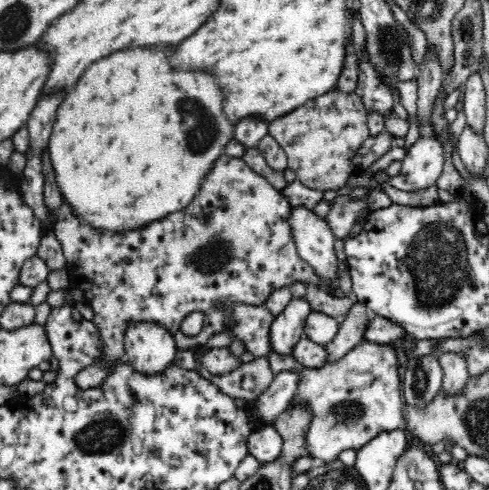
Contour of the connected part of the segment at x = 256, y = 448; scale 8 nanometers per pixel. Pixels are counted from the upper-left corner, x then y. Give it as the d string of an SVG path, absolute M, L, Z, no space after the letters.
M273 425L260 426L248 436L247 451L261 463L276 460L283 449L282 435Z

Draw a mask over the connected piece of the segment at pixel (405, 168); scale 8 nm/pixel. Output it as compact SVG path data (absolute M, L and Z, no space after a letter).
M436 136L420 137L401 160L400 174L388 178L384 171L377 175L379 181L390 183L394 188L404 192L420 192L430 186L442 174L444 166L444 148Z

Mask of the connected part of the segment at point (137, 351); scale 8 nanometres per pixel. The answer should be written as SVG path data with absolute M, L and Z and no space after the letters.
M150 322L130 323L124 337L125 363L131 364L135 372L154 376L162 374L173 365L174 356L178 352L176 341L164 327Z

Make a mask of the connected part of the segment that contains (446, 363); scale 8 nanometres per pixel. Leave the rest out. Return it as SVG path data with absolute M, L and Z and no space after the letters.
M447 352L440 355L439 364L443 371L441 390L444 391L444 395L461 395L464 387L470 382L467 362L461 358L460 353Z

